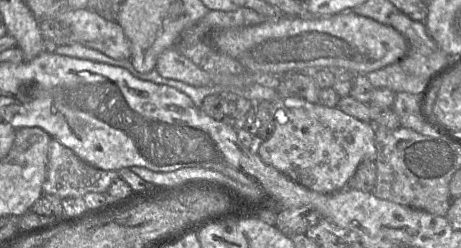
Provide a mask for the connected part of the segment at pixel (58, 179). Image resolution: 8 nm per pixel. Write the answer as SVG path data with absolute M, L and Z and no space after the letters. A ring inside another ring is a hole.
M56 139L50 141L43 193L55 195L61 200L83 197L89 192L104 193L117 178L120 178L118 171L95 168Z

